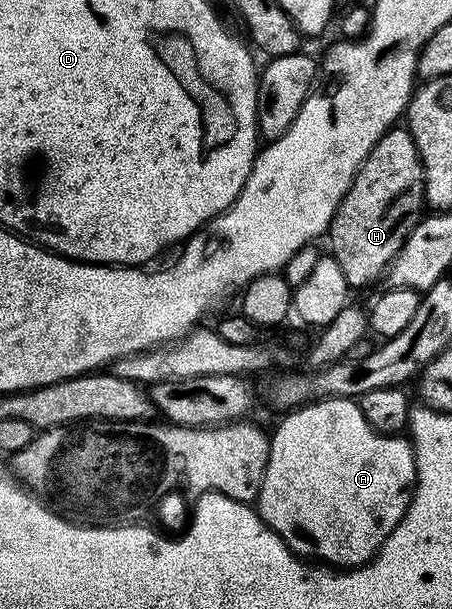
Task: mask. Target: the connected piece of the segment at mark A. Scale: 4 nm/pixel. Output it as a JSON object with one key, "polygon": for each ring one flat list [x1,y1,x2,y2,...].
{"polygon":[[328,397,322,401,310,401,284,414,281,426,272,430,269,443,269,462,267,471,263,475,263,487,259,491,255,508,260,517,287,543,287,547,302,559,316,559,329,567,340,567,344,570,356,569,358,565,365,565,383,547,387,535,395,531,399,519,407,511,413,498,413,487,417,483,417,458,413,456,412,444,404,436,377,433,369,426,367,419,363,419,363,411,356,400,348,397]]}

